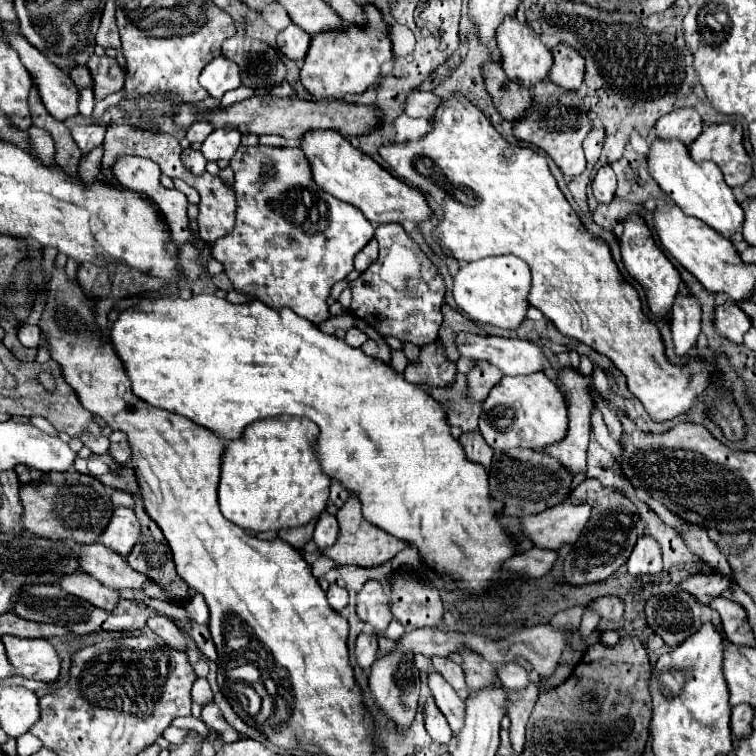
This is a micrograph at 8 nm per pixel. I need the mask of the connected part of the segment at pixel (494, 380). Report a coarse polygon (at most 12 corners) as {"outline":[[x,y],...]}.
{"outline":[[475,365],[467,373],[467,397],[485,401],[503,373],[493,365]]}

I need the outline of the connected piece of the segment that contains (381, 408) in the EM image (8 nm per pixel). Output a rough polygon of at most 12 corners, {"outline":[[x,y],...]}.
{"outline":[[141,299],[133,393],[231,439],[307,417],[363,517],[467,595],[515,553],[487,471],[291,309]]}

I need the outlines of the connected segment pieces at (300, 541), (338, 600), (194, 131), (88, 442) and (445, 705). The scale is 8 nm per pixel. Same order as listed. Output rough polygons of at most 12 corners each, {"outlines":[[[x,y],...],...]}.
{"outlines":[[[319,517],[303,527],[281,529],[279,539],[303,549],[313,537]],[[331,585],[327,599],[335,611],[347,605],[347,589]],[[193,125],[185,137],[199,145],[213,130],[212,125]],[[81,437],[95,455],[109,451],[107,437]],[[439,675],[429,689],[455,735],[463,723],[463,699]]]}

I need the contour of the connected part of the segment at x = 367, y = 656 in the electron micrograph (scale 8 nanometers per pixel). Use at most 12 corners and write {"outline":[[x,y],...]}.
{"outline":[[361,633],[355,643],[355,659],[367,669],[377,659],[377,641]]}

